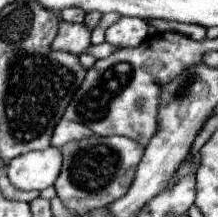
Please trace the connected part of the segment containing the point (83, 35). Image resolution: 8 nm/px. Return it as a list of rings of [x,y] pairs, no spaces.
[[[60,23],[60,31],[52,43],[54,49],[70,51],[70,53],[84,53],[90,47],[90,29],[86,23]]]

